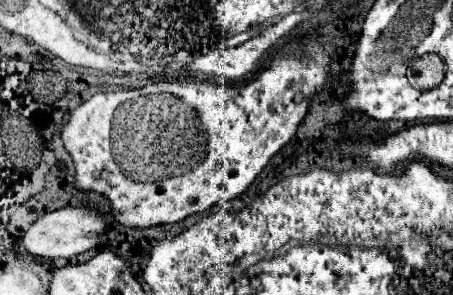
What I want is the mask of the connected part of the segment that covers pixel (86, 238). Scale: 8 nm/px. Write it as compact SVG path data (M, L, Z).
M66 205L62 209L56 209L52 213L46 213L40 217L26 233L24 233L24 245L28 253L58 259L58 257L74 257L80 255L100 243L102 233L106 231L106 219L96 207L72 207Z

